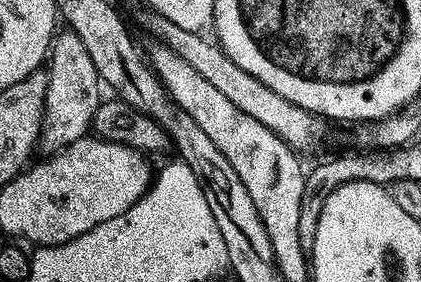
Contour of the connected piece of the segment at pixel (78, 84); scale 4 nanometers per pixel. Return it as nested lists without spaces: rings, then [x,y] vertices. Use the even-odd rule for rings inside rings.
[[[60,31],[49,49],[49,86],[43,111],[42,147],[51,148],[47,150],[62,150],[74,140],[84,139],[88,135],[101,103],[99,88],[101,89],[101,81],[97,66],[93,66],[93,58],[89,58],[85,42],[81,42],[81,38],[77,38],[73,31]]]

